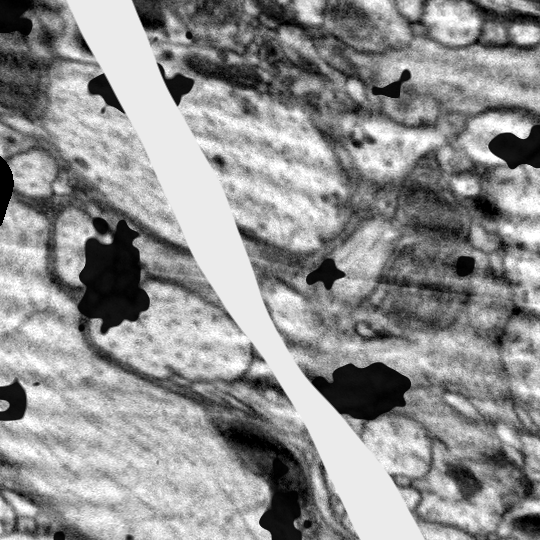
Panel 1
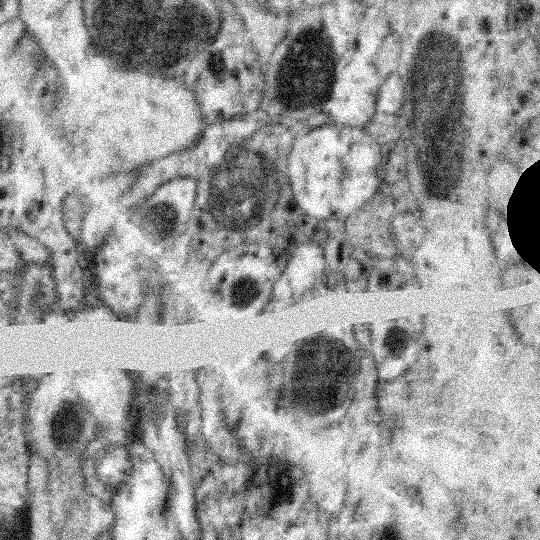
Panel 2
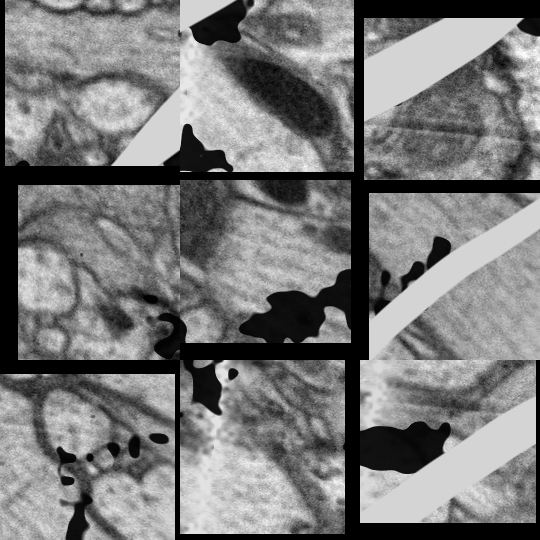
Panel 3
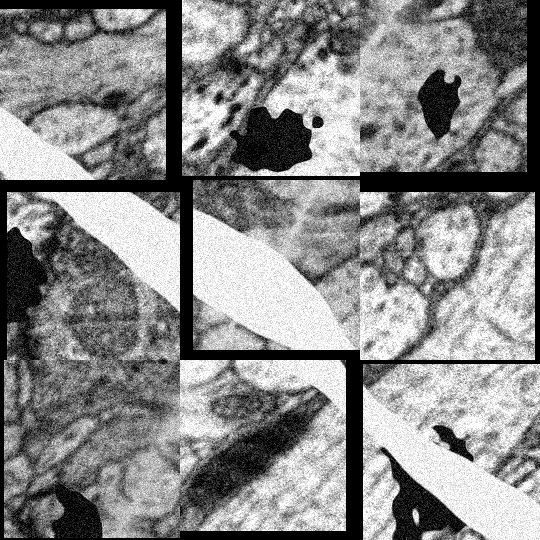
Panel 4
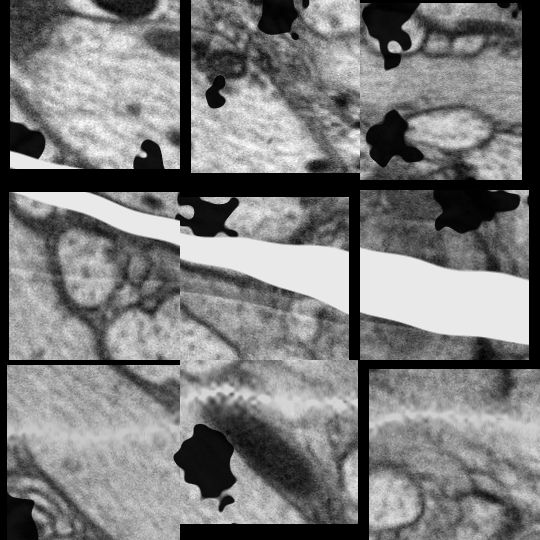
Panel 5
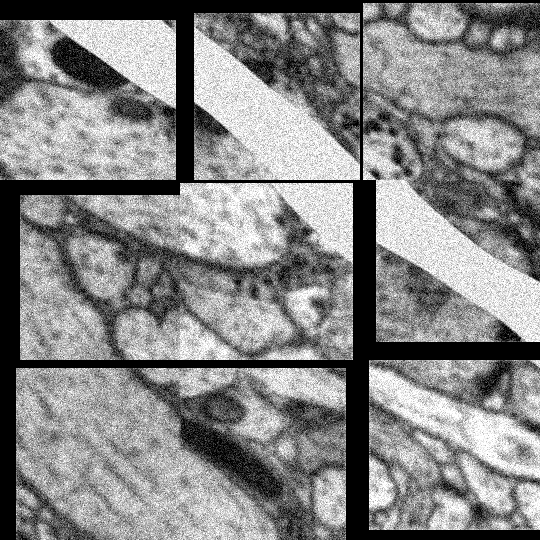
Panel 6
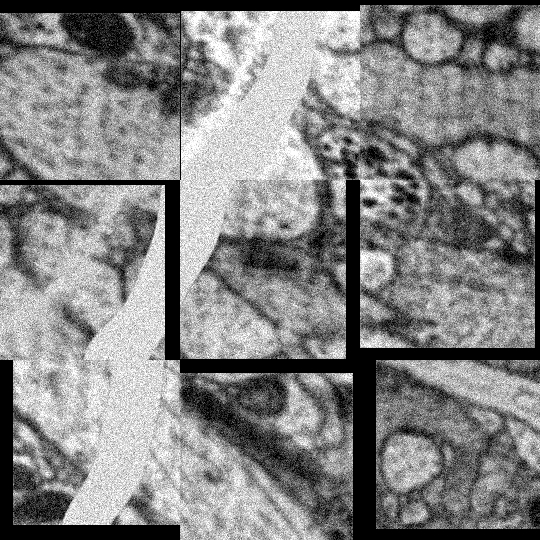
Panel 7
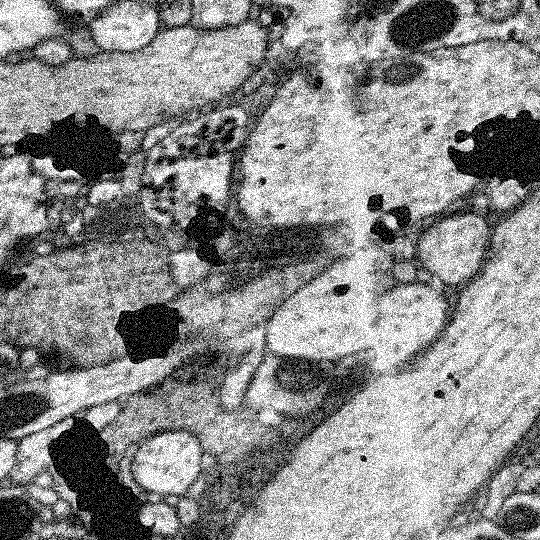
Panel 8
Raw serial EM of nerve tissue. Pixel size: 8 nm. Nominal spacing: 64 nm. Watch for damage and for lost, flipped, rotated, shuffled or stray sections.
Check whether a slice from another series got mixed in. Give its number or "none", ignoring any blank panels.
2

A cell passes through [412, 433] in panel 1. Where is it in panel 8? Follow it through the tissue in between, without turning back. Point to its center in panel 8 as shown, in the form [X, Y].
[167, 464]

